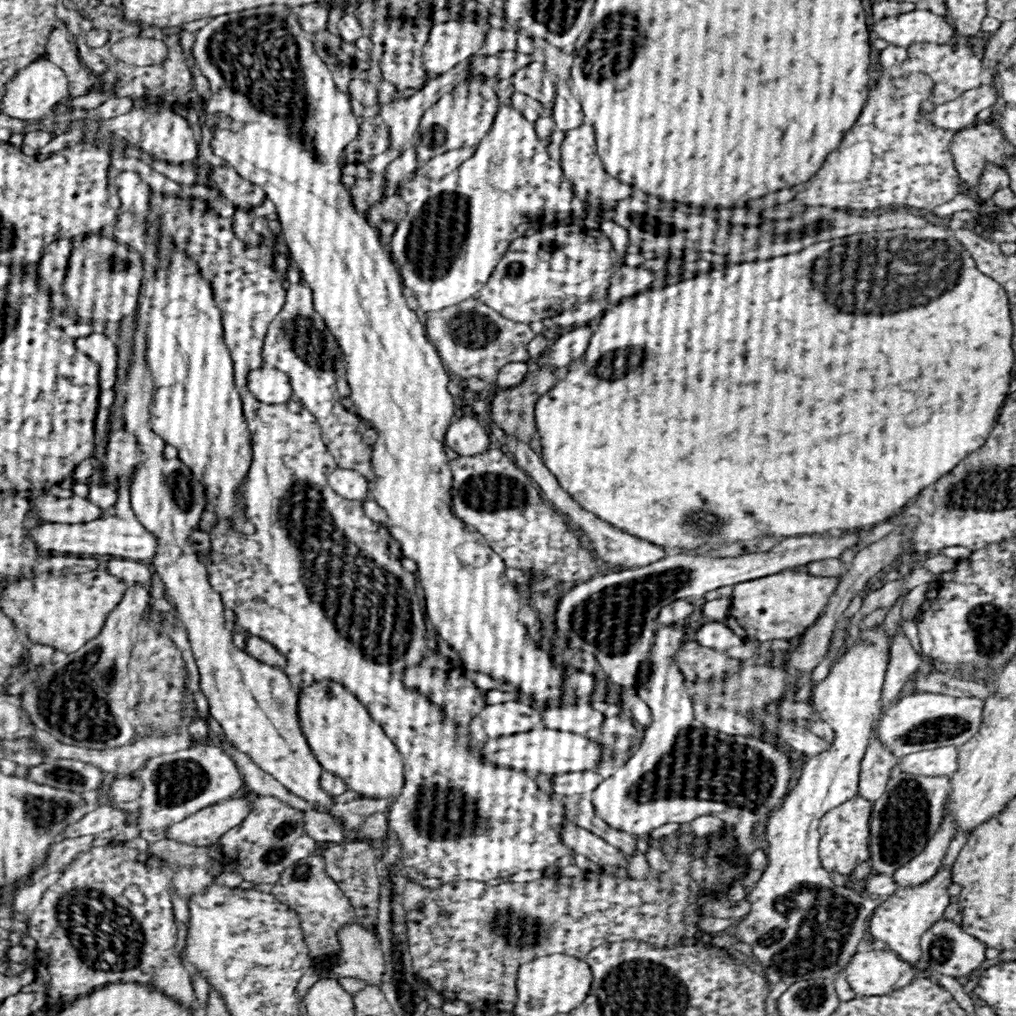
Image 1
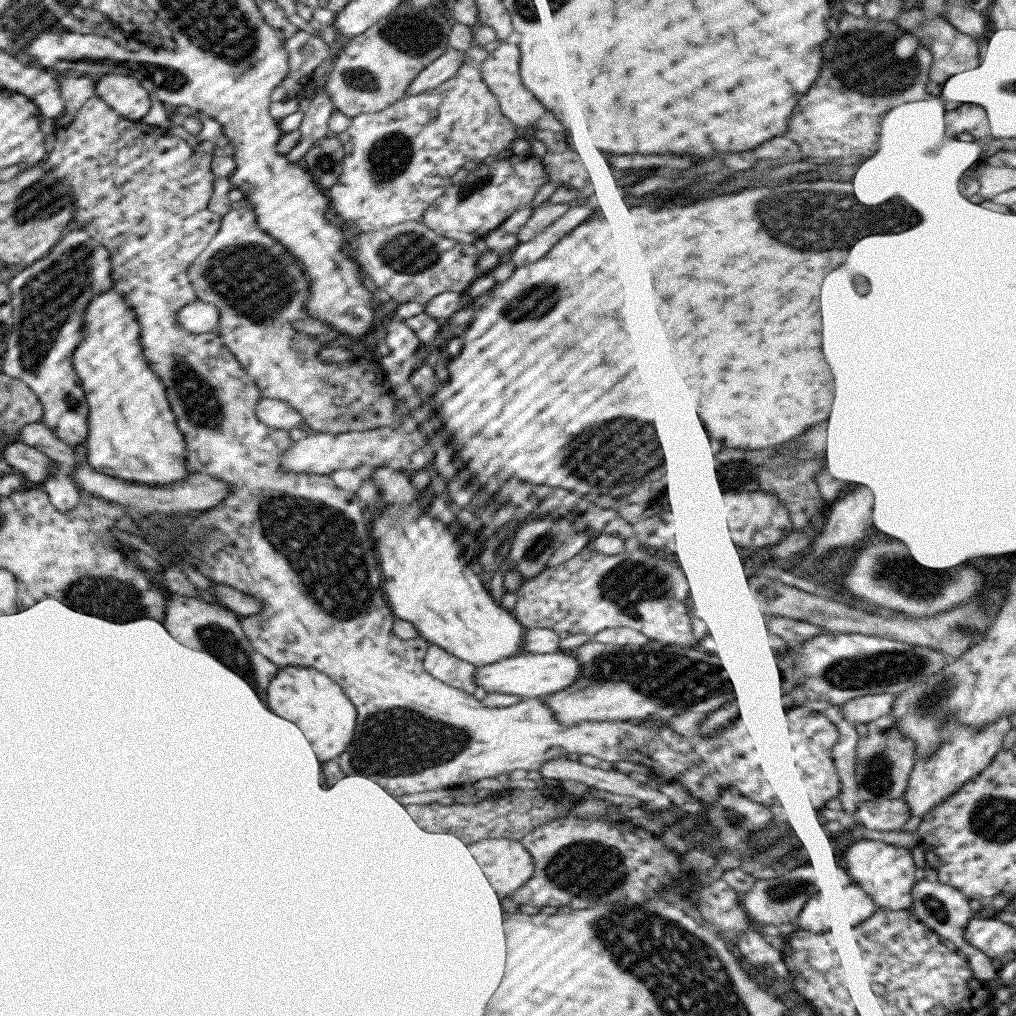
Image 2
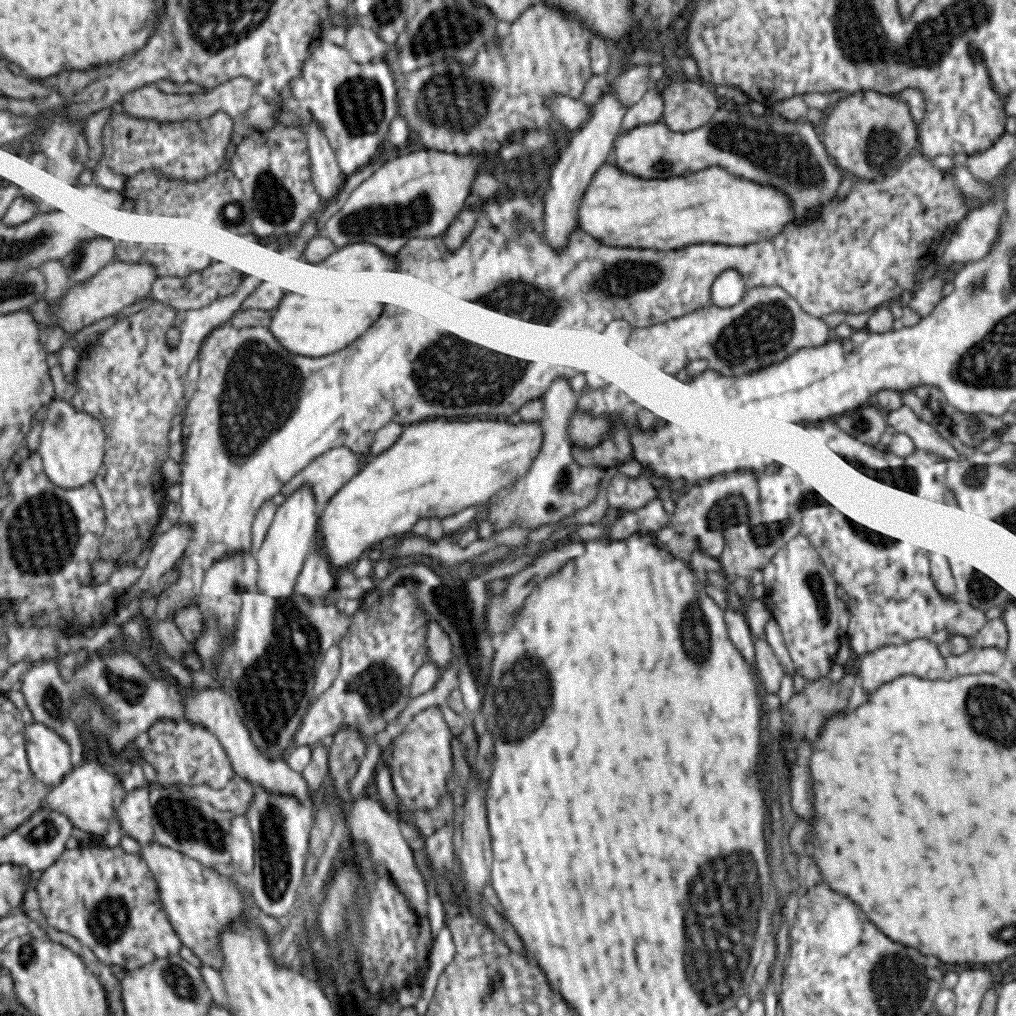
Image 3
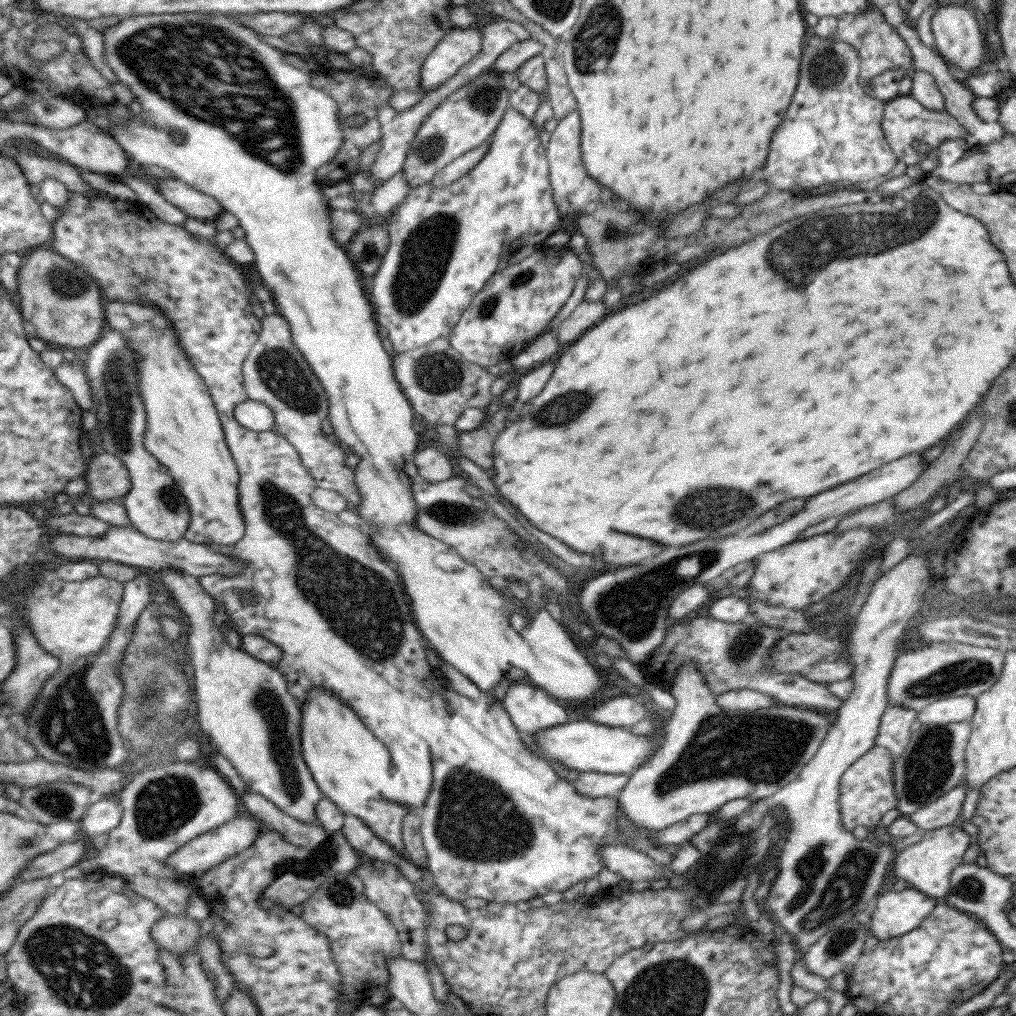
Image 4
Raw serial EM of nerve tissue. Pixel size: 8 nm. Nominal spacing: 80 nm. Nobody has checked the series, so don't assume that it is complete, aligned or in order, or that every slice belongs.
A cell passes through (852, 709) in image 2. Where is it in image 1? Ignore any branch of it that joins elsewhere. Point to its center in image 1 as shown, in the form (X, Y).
(942, 761)

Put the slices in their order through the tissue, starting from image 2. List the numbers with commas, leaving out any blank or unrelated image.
2, 3, 4, 1

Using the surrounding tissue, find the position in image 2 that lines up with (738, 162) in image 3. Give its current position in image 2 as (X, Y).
(55, 340)

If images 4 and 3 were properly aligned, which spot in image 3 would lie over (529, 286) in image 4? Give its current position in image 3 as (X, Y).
(816, 624)

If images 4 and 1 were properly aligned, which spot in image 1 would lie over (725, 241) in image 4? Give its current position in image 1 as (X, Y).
(764, 250)

